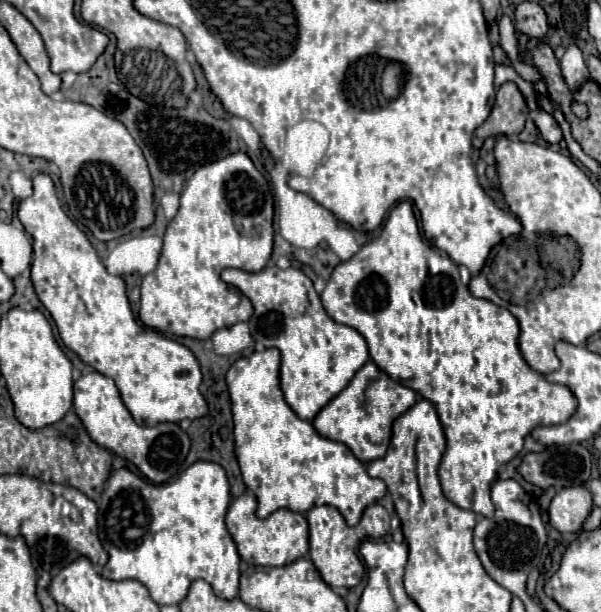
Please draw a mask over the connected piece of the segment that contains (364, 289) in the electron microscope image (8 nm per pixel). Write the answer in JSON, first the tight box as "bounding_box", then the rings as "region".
{"bounding_box":[320,200,576,518],"region":[[[408,200],[392,208],[378,238],[366,242],[358,254],[334,268],[320,298],[332,320],[356,328],[366,338],[370,356],[380,370],[436,406],[448,442],[438,470],[442,492],[464,510],[474,510],[488,518],[494,516],[490,486],[496,480],[498,468],[518,456],[524,438],[536,426],[562,424],[574,414],[576,400],[570,388],[548,382],[526,364],[518,346],[520,326],[516,318],[490,300],[474,298],[468,286],[460,282],[458,266],[422,242]]]}

